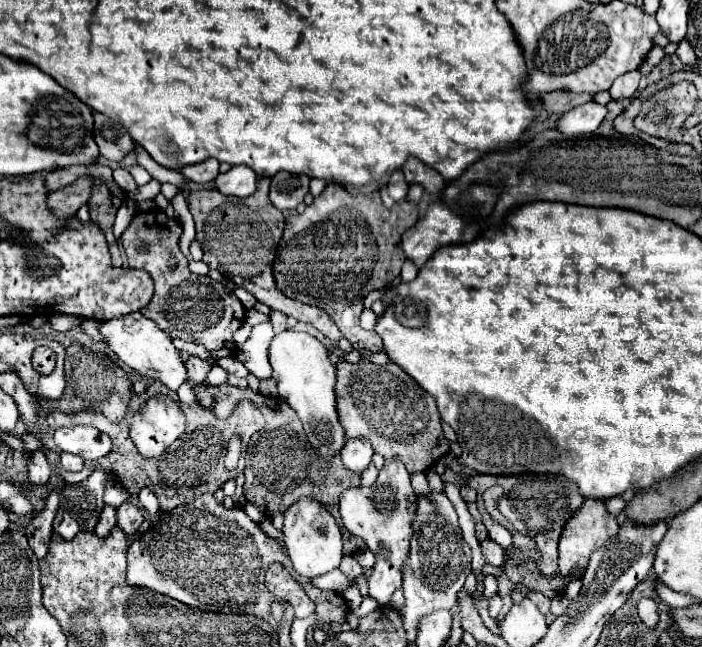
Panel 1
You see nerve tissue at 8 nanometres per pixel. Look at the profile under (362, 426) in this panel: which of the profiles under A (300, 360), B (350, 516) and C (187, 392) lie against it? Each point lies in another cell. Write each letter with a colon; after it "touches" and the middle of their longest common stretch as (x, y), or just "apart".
A: touches (334, 402)
B: touches (401, 462)
C: apart

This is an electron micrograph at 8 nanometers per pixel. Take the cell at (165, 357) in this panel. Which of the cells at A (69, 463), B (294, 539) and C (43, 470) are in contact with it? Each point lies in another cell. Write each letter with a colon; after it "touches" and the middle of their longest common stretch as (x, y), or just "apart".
A: apart
B: apart
C: apart

